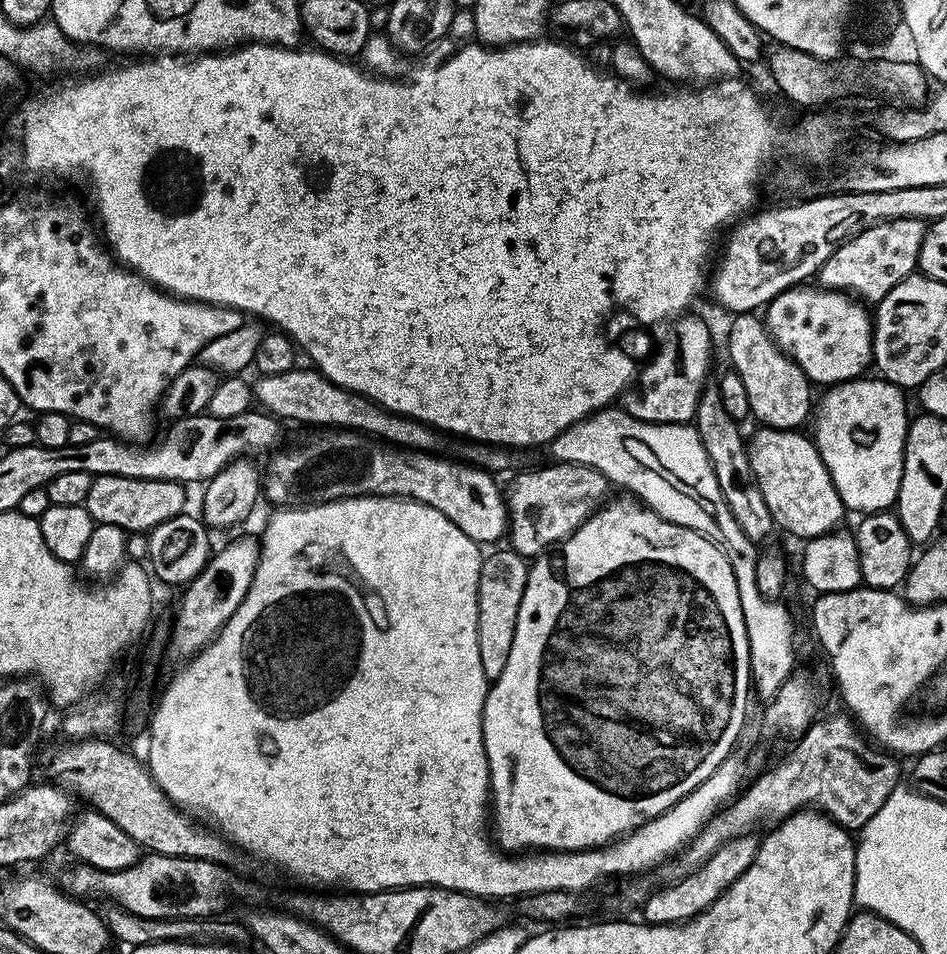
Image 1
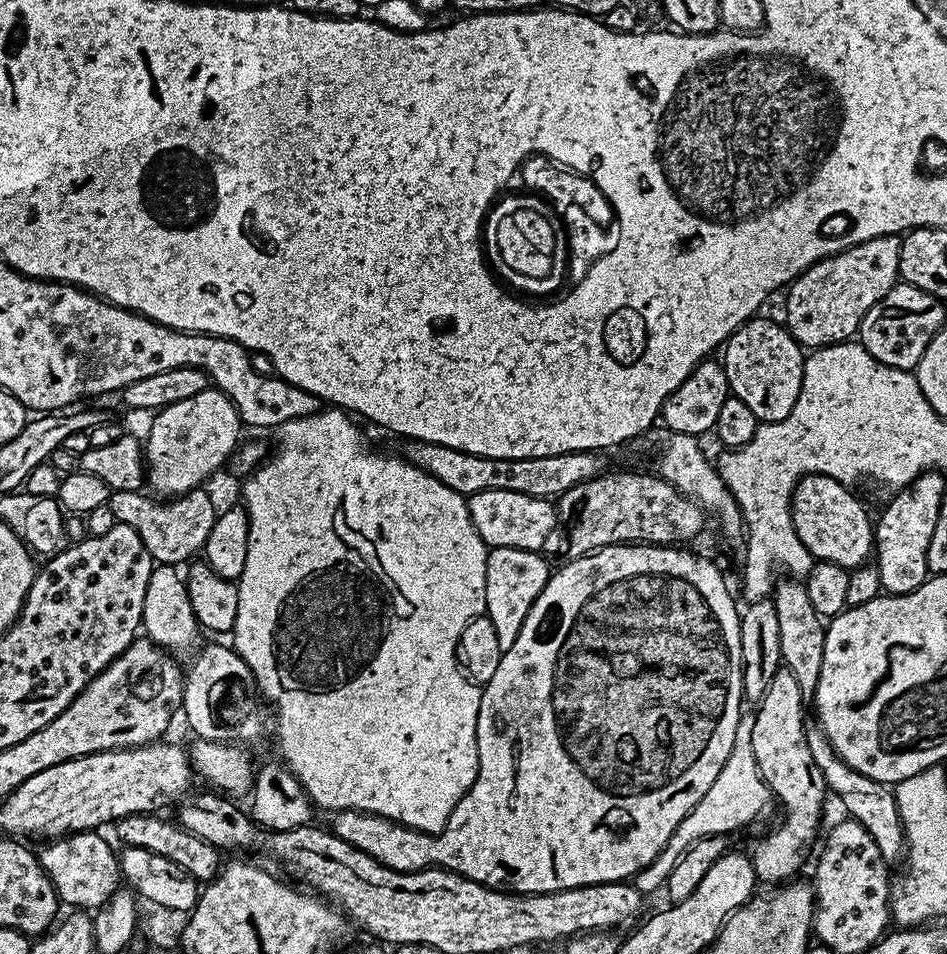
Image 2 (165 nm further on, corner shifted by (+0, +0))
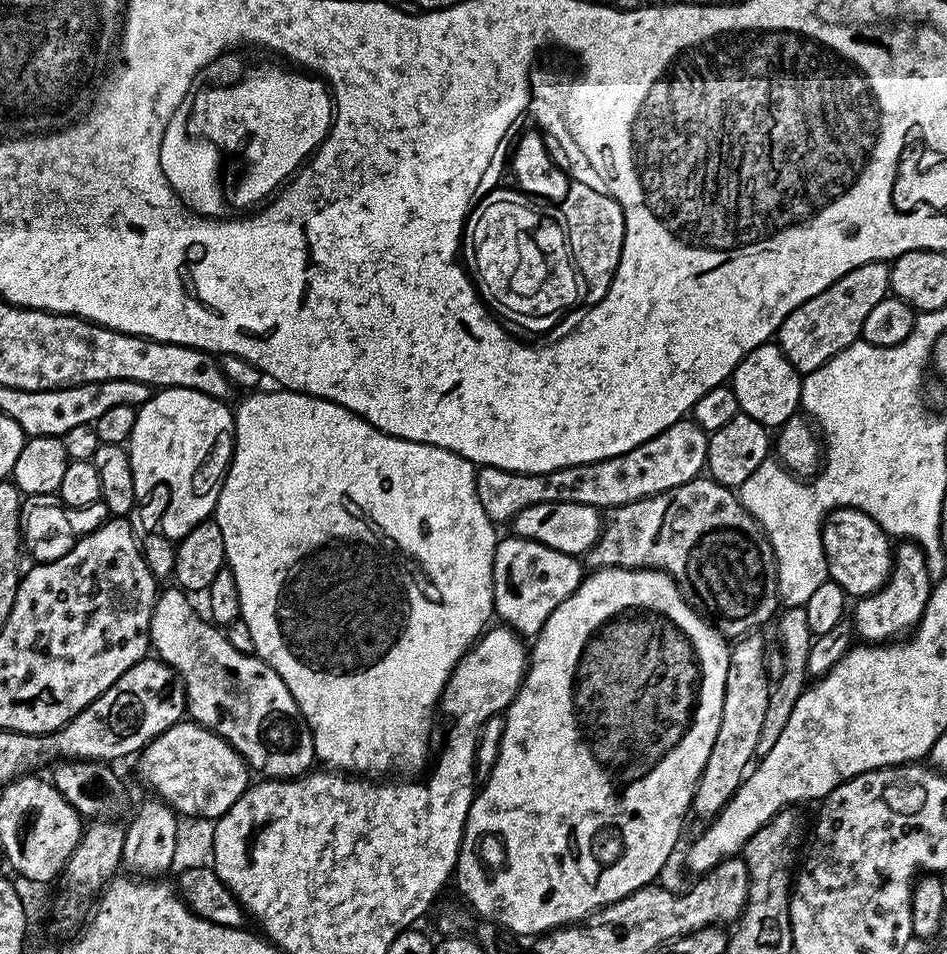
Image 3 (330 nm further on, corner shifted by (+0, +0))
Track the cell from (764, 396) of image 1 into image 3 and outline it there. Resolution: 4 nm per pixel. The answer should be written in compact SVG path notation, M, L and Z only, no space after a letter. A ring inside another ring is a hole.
M769 342L750 350L732 371L730 386L738 398L743 415L754 418L769 430L779 429L800 408L801 373L786 358L779 343Z

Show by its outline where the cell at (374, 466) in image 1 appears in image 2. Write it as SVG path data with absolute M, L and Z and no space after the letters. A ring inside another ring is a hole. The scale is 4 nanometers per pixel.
M482 490L467 497L468 513L489 549L517 548L540 552L543 544L558 528L558 508L551 499L530 494L518 494L514 490Z

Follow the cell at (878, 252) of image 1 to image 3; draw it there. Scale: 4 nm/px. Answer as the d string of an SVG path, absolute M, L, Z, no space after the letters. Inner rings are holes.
M872 260L850 270L850 274L838 278L838 282L826 286L822 294L814 294L814 298L794 309L782 322L778 343L797 372L807 374L818 370L818 366L834 358L834 354L861 339L870 310L889 295L889 282L889 265L882 260Z

